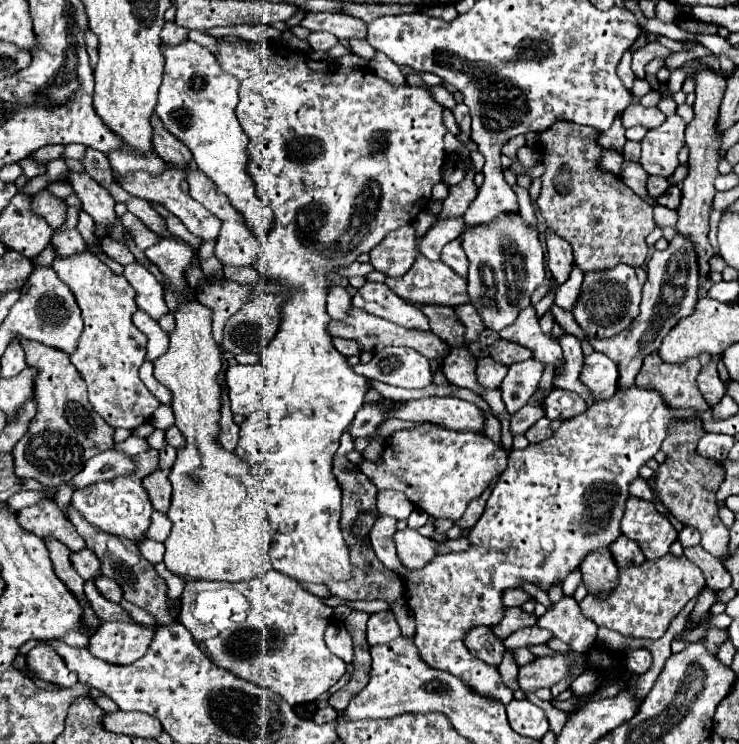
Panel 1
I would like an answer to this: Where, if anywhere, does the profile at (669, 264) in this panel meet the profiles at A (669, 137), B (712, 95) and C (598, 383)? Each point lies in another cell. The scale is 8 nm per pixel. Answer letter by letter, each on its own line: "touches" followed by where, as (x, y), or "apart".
A: apart
B: touches (694, 254)
C: touches (614, 362)

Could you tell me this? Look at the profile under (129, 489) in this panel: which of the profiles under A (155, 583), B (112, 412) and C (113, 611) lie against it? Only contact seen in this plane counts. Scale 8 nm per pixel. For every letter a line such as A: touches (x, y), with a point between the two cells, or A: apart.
A: touches (98, 527)
B: apart
C: apart

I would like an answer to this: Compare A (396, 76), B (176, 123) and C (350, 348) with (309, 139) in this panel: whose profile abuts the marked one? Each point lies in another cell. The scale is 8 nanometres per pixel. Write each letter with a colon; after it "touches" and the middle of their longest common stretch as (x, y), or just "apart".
A: touches (385, 79)
B: touches (248, 142)
C: touches (337, 348)

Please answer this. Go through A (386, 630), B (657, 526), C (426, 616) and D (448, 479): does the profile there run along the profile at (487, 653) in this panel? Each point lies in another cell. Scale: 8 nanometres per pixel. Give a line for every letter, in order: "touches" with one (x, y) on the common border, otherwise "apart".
A: apart
B: apart
C: touches (469, 648)
D: apart

